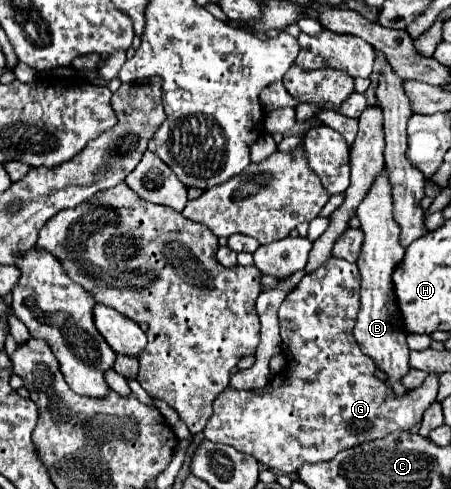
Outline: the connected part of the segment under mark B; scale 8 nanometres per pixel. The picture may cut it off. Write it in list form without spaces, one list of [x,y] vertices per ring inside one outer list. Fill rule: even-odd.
[[[381,170],[377,178],[373,180],[373,186],[369,188],[367,196],[357,208],[357,218],[361,222],[361,230],[365,232],[365,242],[359,252],[359,272],[361,272],[361,308],[357,314],[357,324],[353,330],[353,336],[359,344],[359,348],[373,358],[375,366],[385,372],[387,384],[391,386],[393,394],[397,398],[405,396],[409,390],[401,384],[401,378],[409,372],[409,348],[407,348],[407,334],[401,332],[397,302],[393,294],[393,280],[391,274],[397,268],[399,260],[405,256],[405,248],[401,246],[401,228],[393,216],[393,194],[389,184],[387,170]]]

